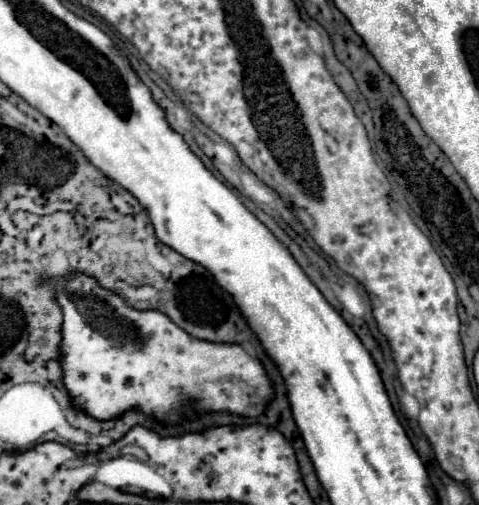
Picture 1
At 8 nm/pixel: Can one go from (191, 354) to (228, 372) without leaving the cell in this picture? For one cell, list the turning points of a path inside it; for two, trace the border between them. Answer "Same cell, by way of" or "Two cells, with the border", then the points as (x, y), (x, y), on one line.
Same cell, by way of (210, 363)

